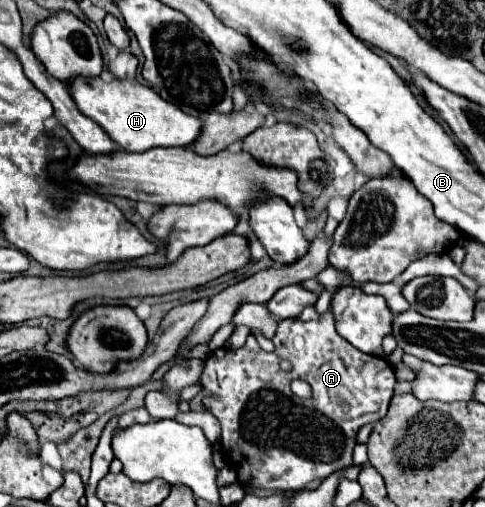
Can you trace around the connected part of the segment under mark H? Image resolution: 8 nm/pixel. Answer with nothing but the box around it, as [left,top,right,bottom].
[69,79,203,153]

